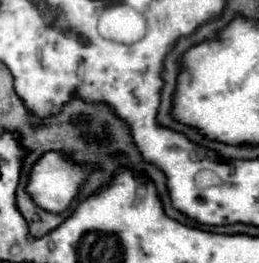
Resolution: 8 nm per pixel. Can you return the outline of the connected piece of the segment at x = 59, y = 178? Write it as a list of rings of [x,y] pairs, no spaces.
[[[48,152],[32,170],[28,192],[40,208],[50,212],[64,212],[74,200],[80,182],[84,182],[88,168],[74,166],[56,152]]]

